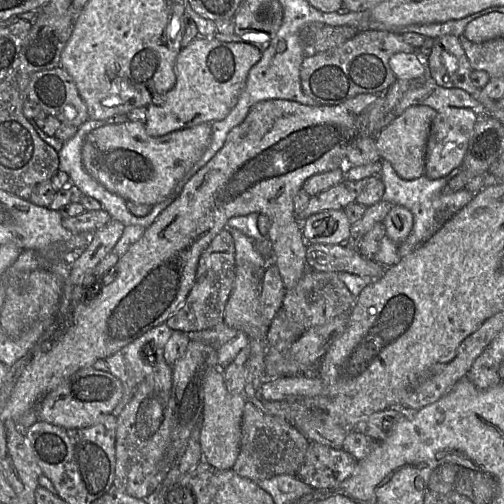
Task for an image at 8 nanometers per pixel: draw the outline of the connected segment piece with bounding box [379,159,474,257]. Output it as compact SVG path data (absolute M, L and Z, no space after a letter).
M381 159L380 162L382 170L379 174L379 178L385 187L382 200L391 202L394 206L400 205L407 208L411 211L414 218L413 228L410 234L404 242L399 245L400 257L407 255L419 245L427 241L454 214L465 207L474 196L474 194L465 189L461 189L456 192L453 192L452 190L446 191L445 189L448 182L462 172L461 168L455 169L447 176L436 180L432 180L425 175L422 175L414 180L405 180L395 172L392 165L388 161Z

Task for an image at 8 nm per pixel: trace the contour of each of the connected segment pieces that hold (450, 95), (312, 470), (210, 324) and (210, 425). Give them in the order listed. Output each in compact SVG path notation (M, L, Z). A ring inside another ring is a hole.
M429 78L404 94L396 107L396 118L409 107L418 105L429 106L437 112L447 107L481 109L479 101L463 89L444 88Z
M310 441L296 476L313 489L335 487L351 476L356 459L345 450Z
M228 229L218 233L201 254L194 285L183 306L165 324L173 331L193 333L211 329L223 322L224 310L236 277L235 245Z
M214 368L208 375L204 386L204 409L199 419L199 442L202 460L220 470L232 469L239 451L242 436L242 416L246 404L244 394L230 393L224 382L223 370Z

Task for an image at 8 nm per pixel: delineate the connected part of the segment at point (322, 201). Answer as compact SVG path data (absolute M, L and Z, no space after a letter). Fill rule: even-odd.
M376 176L359 181L344 179L336 186L311 197L305 210L297 216L298 221L302 223L307 217L328 210L344 210L346 206L356 202L362 190L375 180Z

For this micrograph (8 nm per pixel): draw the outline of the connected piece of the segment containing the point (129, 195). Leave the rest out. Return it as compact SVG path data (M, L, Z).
M141 122L107 123L86 136L82 163L86 172L111 193L126 201L154 206L176 190L178 183L208 148L211 137L209 123L161 137L149 136Z

